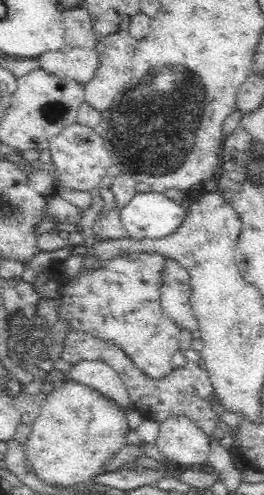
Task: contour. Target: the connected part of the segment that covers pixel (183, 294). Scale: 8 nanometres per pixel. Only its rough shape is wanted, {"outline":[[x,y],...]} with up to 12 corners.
{"outline":[[166,258],[160,300],[180,329],[195,332],[190,273]]}

